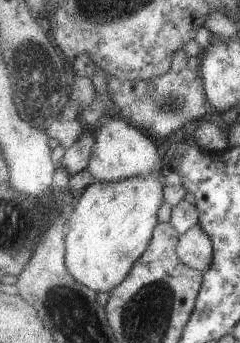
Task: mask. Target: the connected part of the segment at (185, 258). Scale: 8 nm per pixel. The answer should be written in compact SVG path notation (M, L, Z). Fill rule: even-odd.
M199 224L180 236L177 252L181 262L205 273L211 268L214 261L214 242L203 226Z

